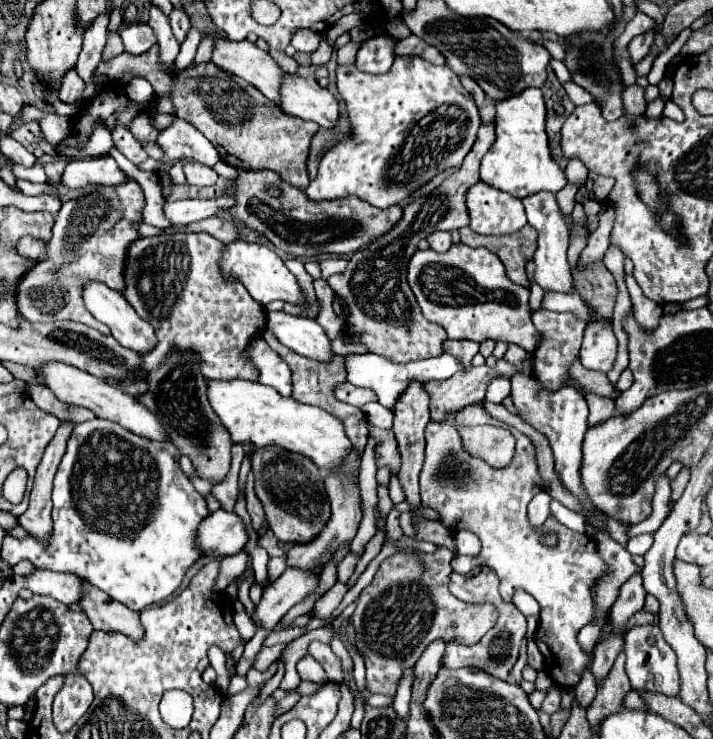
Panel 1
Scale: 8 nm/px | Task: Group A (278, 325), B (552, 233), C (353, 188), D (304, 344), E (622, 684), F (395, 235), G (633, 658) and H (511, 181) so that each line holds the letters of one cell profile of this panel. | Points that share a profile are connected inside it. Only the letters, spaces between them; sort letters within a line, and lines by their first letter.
A D
B
C
E
F
G
H

